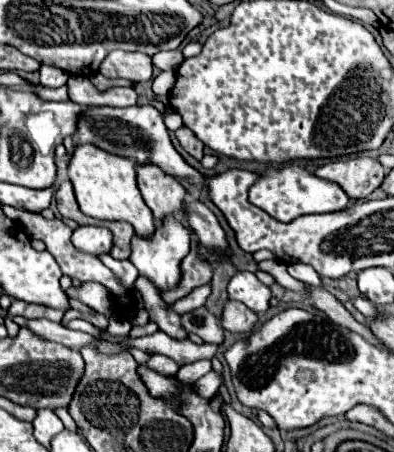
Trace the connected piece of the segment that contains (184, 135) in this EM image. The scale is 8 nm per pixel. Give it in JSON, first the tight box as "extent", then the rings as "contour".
{"extent":[175,126,203,160],"contour":[[[181,126],[179,130],[175,130],[175,136],[177,136],[179,144],[183,146],[183,150],[189,152],[195,160],[203,158],[203,142],[187,126]]]}

